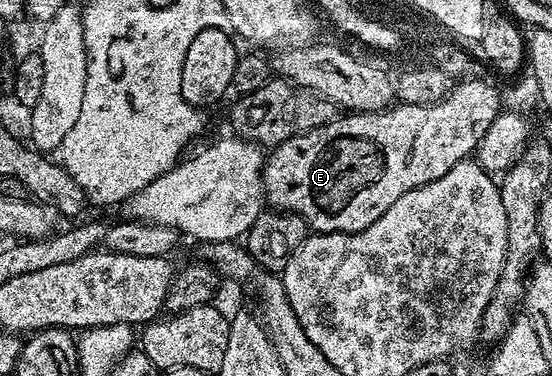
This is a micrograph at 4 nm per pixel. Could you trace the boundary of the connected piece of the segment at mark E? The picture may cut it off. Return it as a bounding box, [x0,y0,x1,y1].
[268,78,503,233]

